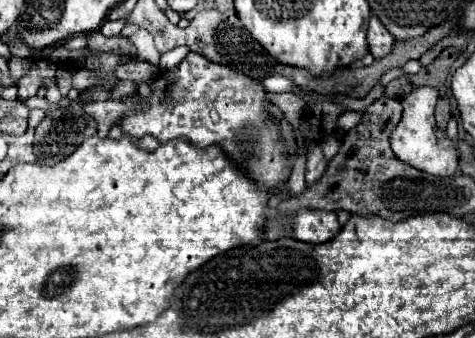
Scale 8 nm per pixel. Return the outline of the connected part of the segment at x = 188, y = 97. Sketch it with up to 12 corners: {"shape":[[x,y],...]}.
{"shape":[[198,52],[150,82],[124,134],[220,142],[260,186],[290,154],[260,82]]}

